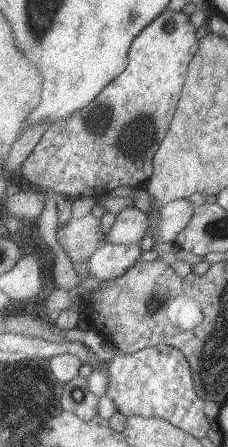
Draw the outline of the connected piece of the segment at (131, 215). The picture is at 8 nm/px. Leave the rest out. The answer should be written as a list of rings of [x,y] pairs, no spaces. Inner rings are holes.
[[[126,207],[118,214],[114,226],[109,230],[107,240],[119,245],[135,245],[146,236],[149,214],[144,214],[137,207]]]

